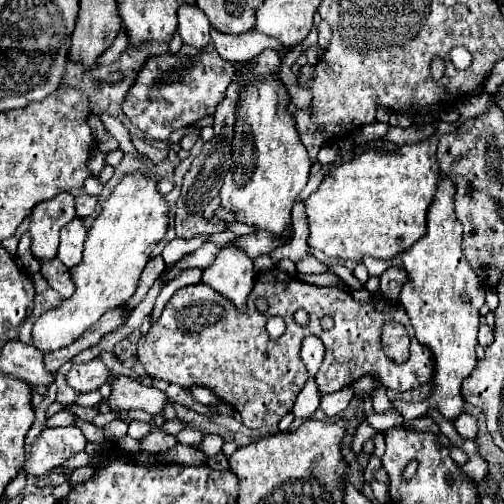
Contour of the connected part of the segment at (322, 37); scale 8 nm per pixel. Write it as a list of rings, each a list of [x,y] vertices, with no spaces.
[[[320,21],[320,27],[318,27],[318,47],[320,47],[322,51],[326,51],[326,49],[328,49],[330,37],[332,37],[330,25],[328,25],[326,21]]]

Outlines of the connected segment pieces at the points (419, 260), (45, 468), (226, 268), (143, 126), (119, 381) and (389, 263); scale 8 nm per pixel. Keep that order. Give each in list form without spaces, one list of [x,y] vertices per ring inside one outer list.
[[[440,173],[438,191],[428,207],[428,229],[426,235],[412,245],[412,249],[400,255],[400,267],[406,271],[408,279],[402,285],[400,301],[408,311],[412,327],[416,331],[416,339],[426,343],[434,353],[434,389],[432,395],[420,403],[396,403],[392,407],[404,419],[416,419],[428,411],[428,407],[436,407],[448,421],[454,421],[464,407],[462,401],[462,381],[472,373],[476,365],[476,333],[480,325],[480,307],[484,301],[484,287],[462,255],[462,225],[454,213],[454,189],[450,175]]]
[[[76,425],[48,427],[36,437],[24,469],[36,477],[42,477],[52,469],[64,465],[76,453],[84,451],[86,443],[88,441],[84,433]]]
[[[228,245],[216,253],[212,265],[204,269],[202,281],[222,293],[238,309],[246,309],[246,299],[254,287],[254,261],[236,245]]]
[[[182,45],[178,53],[166,53],[148,59],[138,73],[136,85],[124,101],[124,113],[144,133],[146,139],[166,141],[172,131],[190,127],[198,119],[212,115],[218,103],[226,97],[226,87],[232,83],[234,65],[224,61],[216,49],[206,45],[202,53],[190,45]]]
[[[110,375],[112,385],[112,395],[108,399],[108,405],[112,411],[120,409],[142,409],[148,415],[160,415],[168,403],[168,397],[158,391],[156,387],[146,387],[140,385],[134,379],[128,379],[126,375]]]
[[[364,257],[362,261],[364,261],[364,265],[368,267],[368,273],[370,273],[370,275],[376,275],[376,277],[380,277],[380,275],[382,275],[386,269],[390,269],[390,267],[398,265],[398,257],[394,257],[394,259],[376,259],[376,257]]]

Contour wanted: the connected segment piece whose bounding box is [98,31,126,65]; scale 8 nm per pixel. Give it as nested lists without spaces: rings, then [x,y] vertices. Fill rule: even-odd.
[[[120,31],[116,41],[112,43],[112,47],[98,59],[98,65],[110,65],[110,63],[114,63],[124,51],[126,51],[126,35],[124,35],[124,31]]]

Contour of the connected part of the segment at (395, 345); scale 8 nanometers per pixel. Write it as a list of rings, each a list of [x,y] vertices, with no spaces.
[[[388,321],[382,327],[382,349],[390,359],[394,359],[396,363],[406,361],[406,357],[409,357],[409,346],[408,333],[400,323]]]

